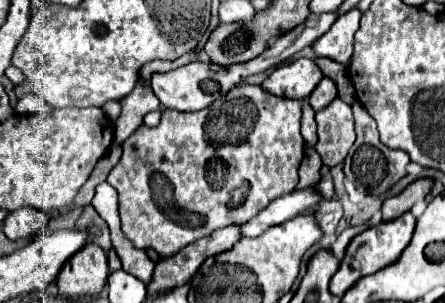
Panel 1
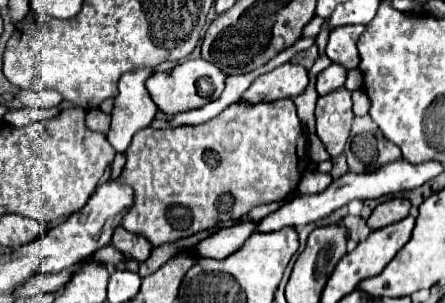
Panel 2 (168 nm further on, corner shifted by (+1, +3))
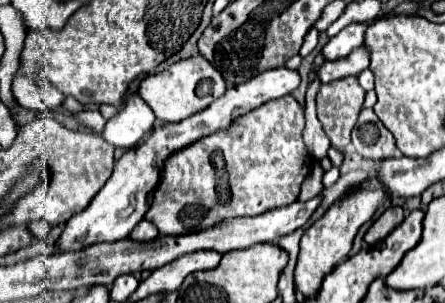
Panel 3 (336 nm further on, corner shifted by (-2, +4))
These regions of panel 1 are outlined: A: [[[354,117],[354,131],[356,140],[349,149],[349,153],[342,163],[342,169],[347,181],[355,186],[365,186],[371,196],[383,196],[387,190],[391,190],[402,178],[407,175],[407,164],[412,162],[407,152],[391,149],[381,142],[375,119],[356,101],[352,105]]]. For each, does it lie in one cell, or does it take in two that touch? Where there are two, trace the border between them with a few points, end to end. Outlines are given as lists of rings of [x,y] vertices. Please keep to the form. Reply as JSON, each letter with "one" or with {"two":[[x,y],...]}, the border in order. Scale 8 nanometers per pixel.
{"A":"one"}

